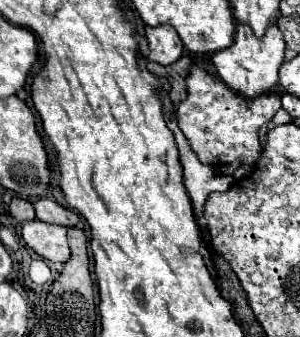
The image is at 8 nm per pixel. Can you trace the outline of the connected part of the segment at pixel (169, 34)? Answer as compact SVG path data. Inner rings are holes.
M171 25L147 27L145 35L149 41L149 61L155 61L159 65L171 65L183 55L183 43Z

